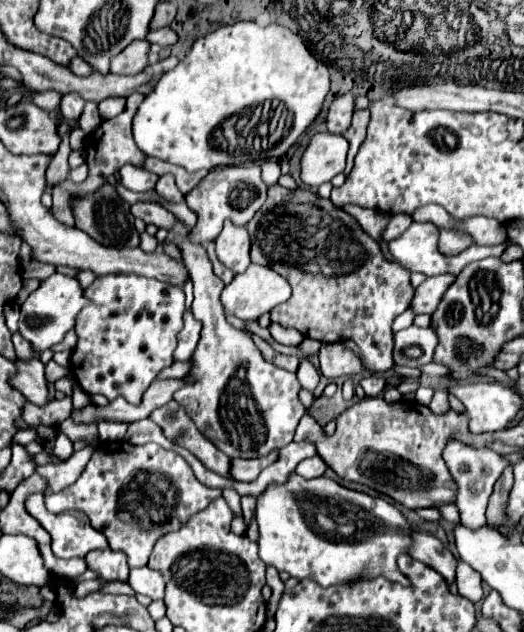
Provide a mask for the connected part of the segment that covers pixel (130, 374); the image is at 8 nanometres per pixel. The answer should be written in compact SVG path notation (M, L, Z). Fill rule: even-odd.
M108 274L98 276L96 282L86 288L84 296L90 304L82 308L76 320L78 346L72 352L74 378L88 394L104 394L108 400L124 396L132 404L138 404L142 392L152 384L156 374L172 364L176 350L176 332L182 328L184 314L184 292L180 286L172 286L154 278L136 274Z

